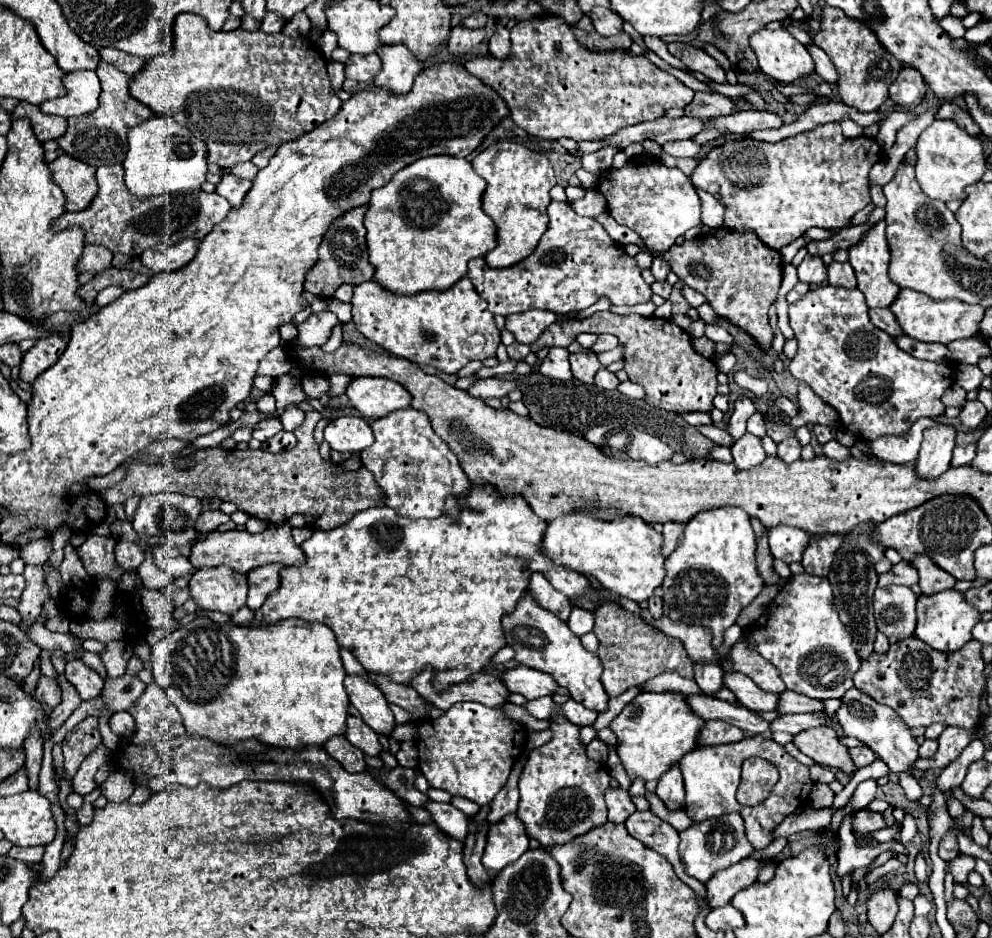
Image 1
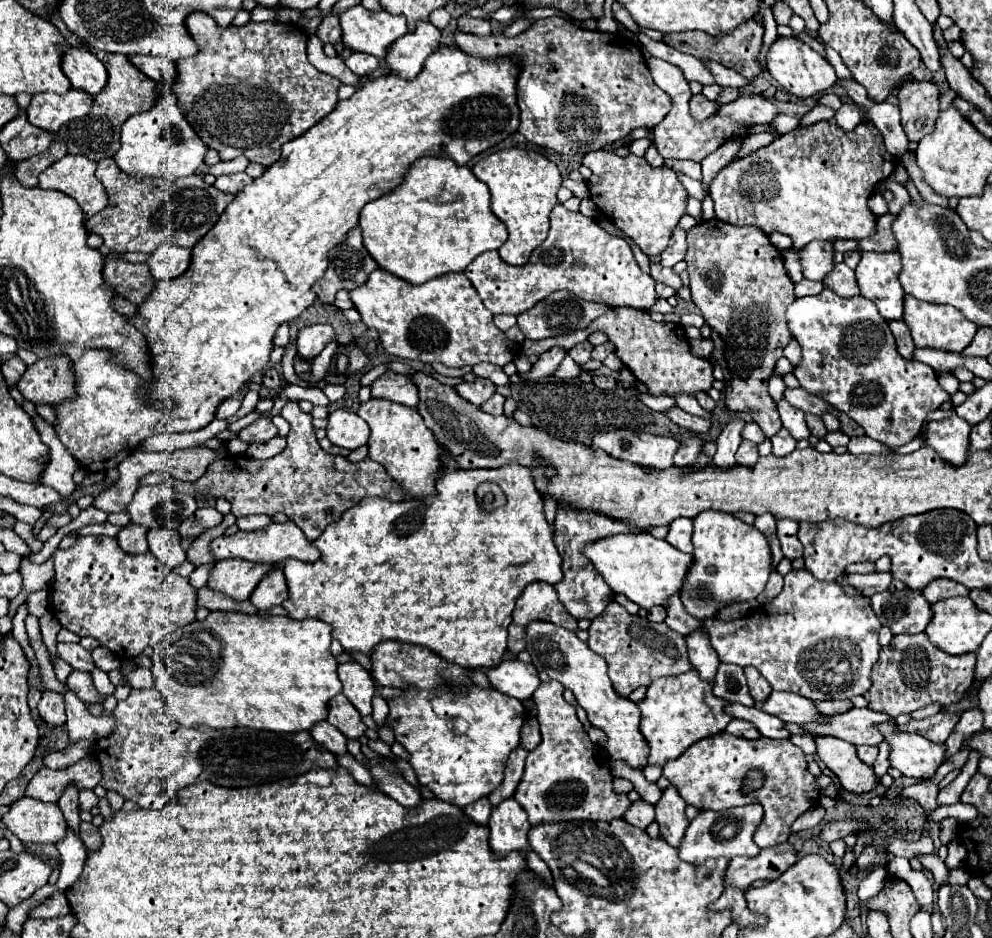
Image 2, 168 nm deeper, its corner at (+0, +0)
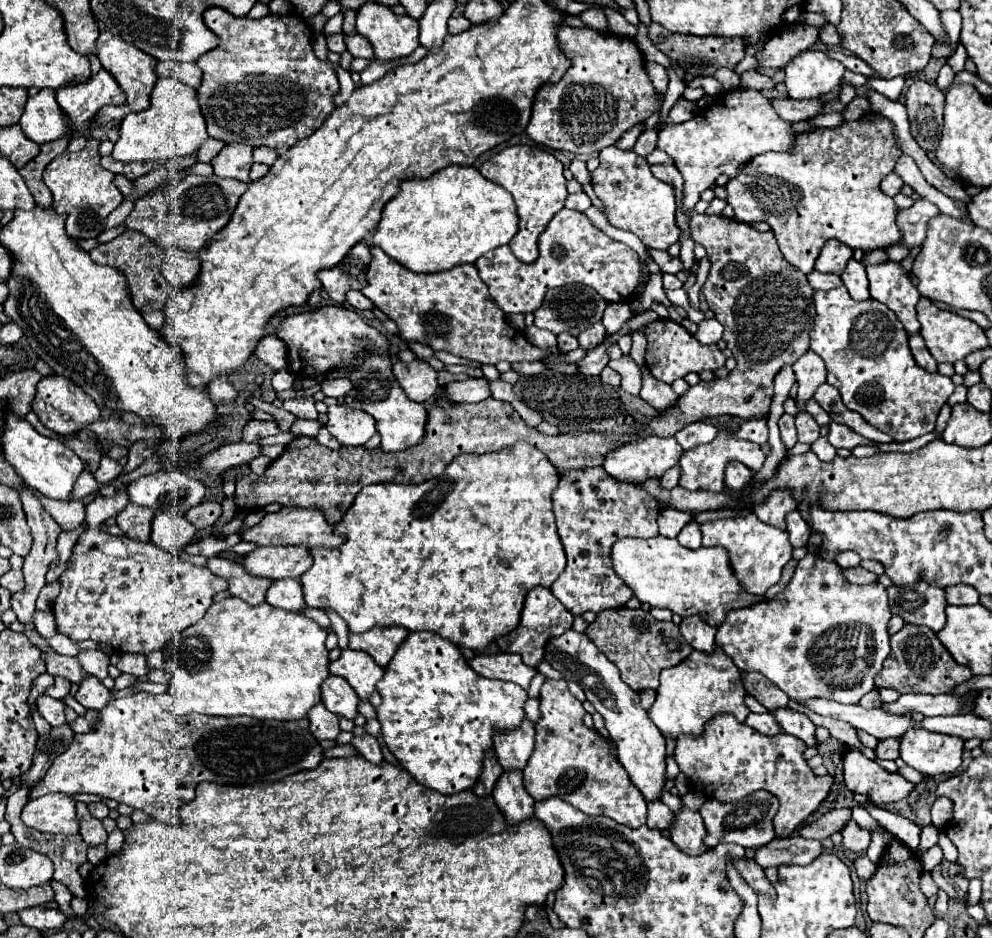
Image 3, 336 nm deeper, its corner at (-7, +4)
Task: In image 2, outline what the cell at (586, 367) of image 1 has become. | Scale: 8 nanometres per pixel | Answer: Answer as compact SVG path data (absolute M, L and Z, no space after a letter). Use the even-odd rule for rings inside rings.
M590 341L578 343L578 345L574 345L574 347L568 351L568 355L570 355L578 365L586 363L586 361L590 359L590 353L592 353L592 343L590 343Z

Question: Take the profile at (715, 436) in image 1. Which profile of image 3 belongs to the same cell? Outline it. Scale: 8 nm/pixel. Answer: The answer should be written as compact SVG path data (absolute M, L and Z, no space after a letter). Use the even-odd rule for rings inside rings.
M643 367L641 371L643 371L643 387L641 387L639 397L645 399L649 405L653 405L659 411L667 411L667 409L675 407L679 401L679 395L673 393L671 385L655 381L655 377L651 377L647 373L647 367Z

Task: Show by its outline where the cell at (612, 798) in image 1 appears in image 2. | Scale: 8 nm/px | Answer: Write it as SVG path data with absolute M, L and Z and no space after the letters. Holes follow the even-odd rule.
M640 799L640 801L632 803L632 807L626 811L624 819L630 825L636 825L638 829L646 829L654 821L654 805Z

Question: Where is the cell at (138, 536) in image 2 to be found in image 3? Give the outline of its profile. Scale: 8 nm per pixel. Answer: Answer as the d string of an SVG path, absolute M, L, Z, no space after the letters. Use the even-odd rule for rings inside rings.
M129 503L123 513L117 515L117 525L119 529L135 541L147 543L151 535L151 523L153 523L153 511L151 509L141 509L135 503Z

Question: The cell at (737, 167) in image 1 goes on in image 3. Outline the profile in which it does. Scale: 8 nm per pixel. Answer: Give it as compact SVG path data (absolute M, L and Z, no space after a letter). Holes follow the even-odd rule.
M867 113L861 117L861 121L845 121L833 129L813 129L807 133L797 133L795 143L789 151L769 151L757 155L753 161L745 163L739 175L725 185L727 203L733 207L737 221L767 221L785 259L799 271L809 275L827 239L839 239L851 249L861 251L885 249L899 243L901 231L895 225L897 207L893 199L879 189L881 179L893 171L899 157L901 153L891 133L891 121L887 121L887 117L879 117L877 113Z

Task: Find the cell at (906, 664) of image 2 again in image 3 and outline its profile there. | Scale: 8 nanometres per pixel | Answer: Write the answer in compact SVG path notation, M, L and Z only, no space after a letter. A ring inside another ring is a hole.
M905 625L899 633L895 633L891 637L891 653L879 673L879 677L875 679L877 687L887 687L887 689L895 689L897 693L923 693L923 695L941 695L941 693L949 693L953 687L969 681L973 677L971 669L967 665L959 665L951 653L947 653L947 649L943 649L943 643L935 637L935 633L927 627L917 627L917 625Z

